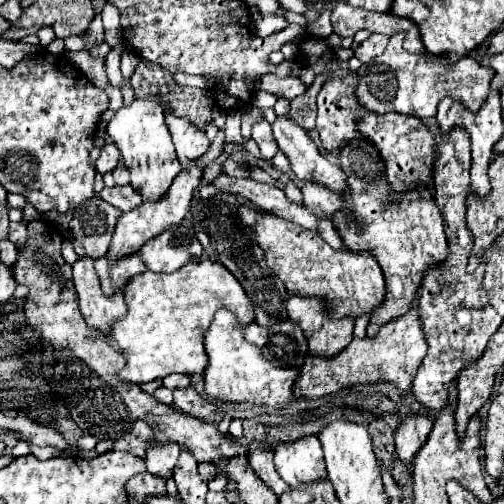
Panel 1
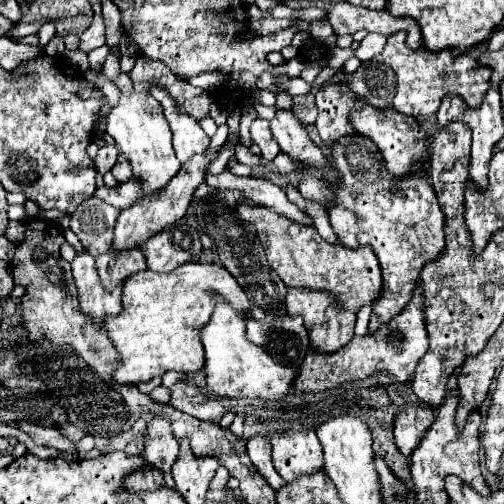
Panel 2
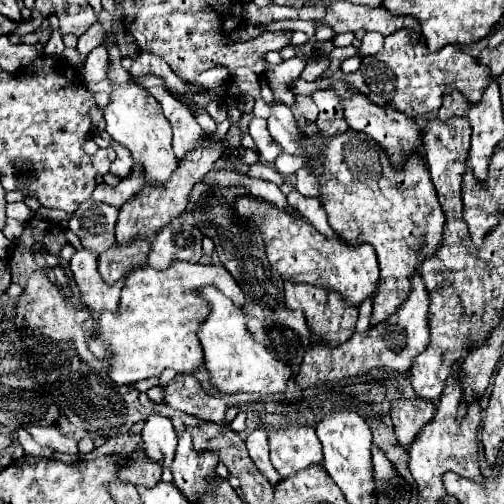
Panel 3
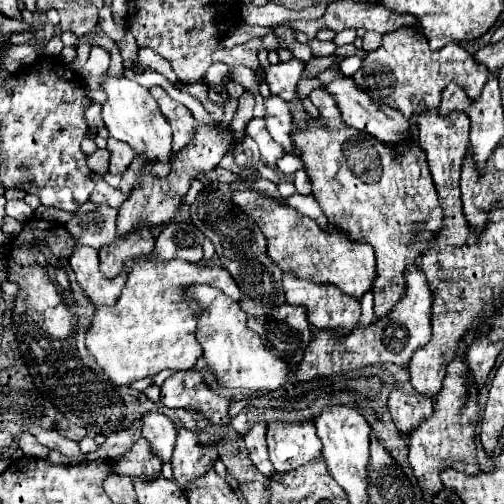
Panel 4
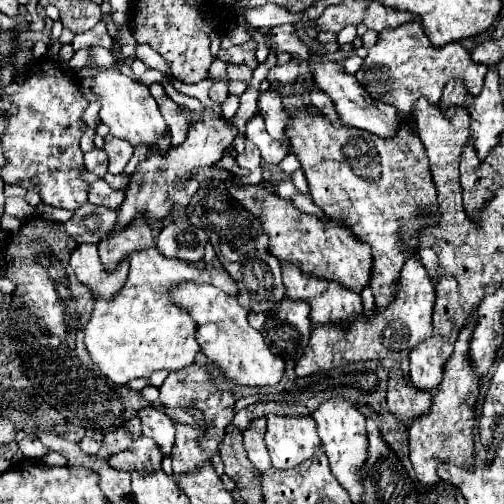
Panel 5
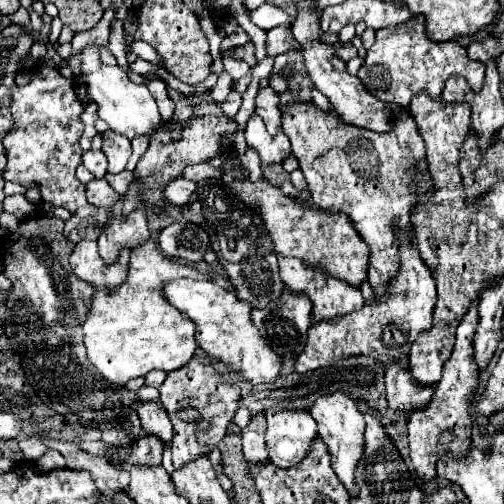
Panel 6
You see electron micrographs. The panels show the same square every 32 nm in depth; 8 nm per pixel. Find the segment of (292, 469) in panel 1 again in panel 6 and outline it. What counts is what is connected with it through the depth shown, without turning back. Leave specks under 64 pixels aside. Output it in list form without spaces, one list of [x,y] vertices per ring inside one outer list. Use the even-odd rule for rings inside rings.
[[[266,412],[268,430],[266,446],[272,464],[278,468],[296,466],[312,450],[312,442],[318,438],[316,422],[308,412]]]

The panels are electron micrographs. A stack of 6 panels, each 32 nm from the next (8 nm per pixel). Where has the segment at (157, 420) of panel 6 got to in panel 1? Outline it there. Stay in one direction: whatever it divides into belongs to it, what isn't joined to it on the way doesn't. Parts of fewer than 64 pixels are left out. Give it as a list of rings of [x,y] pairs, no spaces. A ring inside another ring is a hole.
[[[152,442],[152,448],[146,454],[146,468],[148,472],[152,472],[154,476],[160,476],[162,480],[170,480],[172,478],[172,468],[176,466],[180,448],[178,444],[158,444]]]

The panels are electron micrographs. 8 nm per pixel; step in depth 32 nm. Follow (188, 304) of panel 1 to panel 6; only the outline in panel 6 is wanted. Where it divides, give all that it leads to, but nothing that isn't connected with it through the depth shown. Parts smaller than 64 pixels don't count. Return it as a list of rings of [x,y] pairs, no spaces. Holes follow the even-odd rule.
[[[148,244],[132,250],[128,278],[122,286],[110,294],[96,292],[92,298],[92,312],[84,322],[84,346],[88,360],[100,370],[100,374],[112,382],[124,386],[128,380],[146,376],[150,370],[176,370],[188,364],[198,350],[195,340],[195,324],[176,310],[164,296],[162,288],[168,280],[190,276],[194,280],[212,280],[224,290],[234,290],[228,276],[220,272],[198,272],[188,264],[170,260],[158,252],[156,244]]]

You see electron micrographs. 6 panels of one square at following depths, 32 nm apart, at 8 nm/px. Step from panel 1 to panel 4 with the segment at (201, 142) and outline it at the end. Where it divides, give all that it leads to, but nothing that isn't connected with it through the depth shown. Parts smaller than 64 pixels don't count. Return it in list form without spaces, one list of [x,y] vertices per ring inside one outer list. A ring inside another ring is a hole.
[[[154,86],[149,91],[153,94],[154,99],[158,100],[158,104],[160,104],[162,112],[164,112],[166,120],[170,122],[170,126],[174,130],[172,148],[176,152],[182,152],[192,142],[192,136],[196,134],[198,122],[194,120],[194,116],[190,114],[190,110],[186,106],[174,102],[162,87]]]

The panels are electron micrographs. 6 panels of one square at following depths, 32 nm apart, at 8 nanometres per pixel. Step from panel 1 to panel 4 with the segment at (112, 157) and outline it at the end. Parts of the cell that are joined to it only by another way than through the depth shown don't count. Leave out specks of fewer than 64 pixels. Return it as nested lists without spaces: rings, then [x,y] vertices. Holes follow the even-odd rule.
[[[96,150],[94,154],[88,156],[88,166],[100,176],[104,176],[108,172],[108,164],[110,164],[110,152],[108,150]]]

